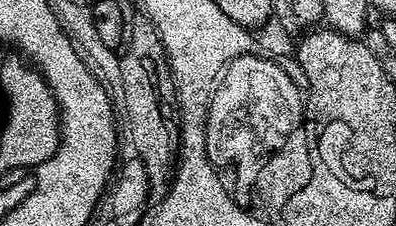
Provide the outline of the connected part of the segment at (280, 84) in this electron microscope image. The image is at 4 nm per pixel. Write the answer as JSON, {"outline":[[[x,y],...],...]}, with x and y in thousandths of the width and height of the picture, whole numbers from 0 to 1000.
{"outline":[[[659,239],[606,243],[606,270],[586,288],[571,367],[551,403],[535,500],[530,500],[530,624],[551,624],[551,553],[566,535],[566,491],[596,491],[596,473],[636,473],[626,504],[639,522],[641,473],[652,473],[652,500],[672,491],[692,509],[692,527],[707,509],[707,544],[737,553],[747,575],[768,535],[768,420],[763,398],[742,376],[735,341],[722,327],[699,265],[662,252]]]}

